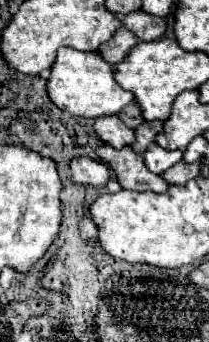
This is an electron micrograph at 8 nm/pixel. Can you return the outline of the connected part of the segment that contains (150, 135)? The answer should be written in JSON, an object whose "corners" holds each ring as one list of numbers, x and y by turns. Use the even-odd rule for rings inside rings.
{"corners":[[146,121,146,123,142,123,142,127,136,129,136,143,132,145,132,149,138,151,138,153,144,153,146,147,148,147,150,143,154,143,156,135,158,135,162,129,164,129,164,123,162,123,162,121]]}

